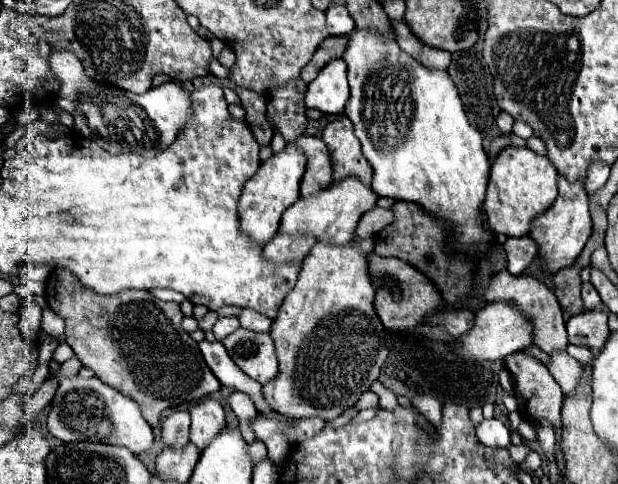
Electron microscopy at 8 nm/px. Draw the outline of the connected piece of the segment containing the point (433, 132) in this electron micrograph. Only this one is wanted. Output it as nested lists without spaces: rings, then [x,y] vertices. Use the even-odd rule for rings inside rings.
[[[354,29],[342,59],[332,59],[326,63],[318,77],[308,85],[306,107],[332,115],[344,111],[354,125],[356,137],[362,143],[362,153],[372,165],[372,191],[376,191],[378,197],[422,203],[422,207],[426,207],[426,211],[434,211],[438,219],[454,223],[454,243],[450,243],[450,247],[458,247],[460,251],[462,247],[470,247],[470,251],[478,255],[480,263],[486,257],[492,241],[492,235],[484,229],[482,223],[482,203],[486,197],[490,161],[482,147],[482,135],[468,123],[462,101],[448,73],[422,67],[410,55],[406,55],[396,41],[386,39],[376,31]]]

